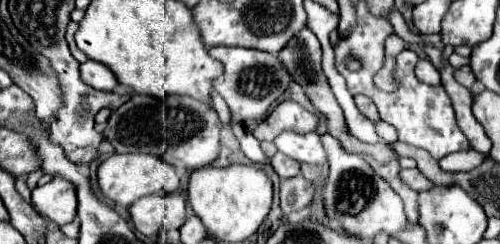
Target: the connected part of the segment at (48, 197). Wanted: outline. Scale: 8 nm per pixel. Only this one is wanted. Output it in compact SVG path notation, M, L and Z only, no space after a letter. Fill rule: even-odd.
M55 176L45 186L37 186L31 192L31 202L43 218L55 222L57 226L65 226L77 216L75 186L59 176Z

